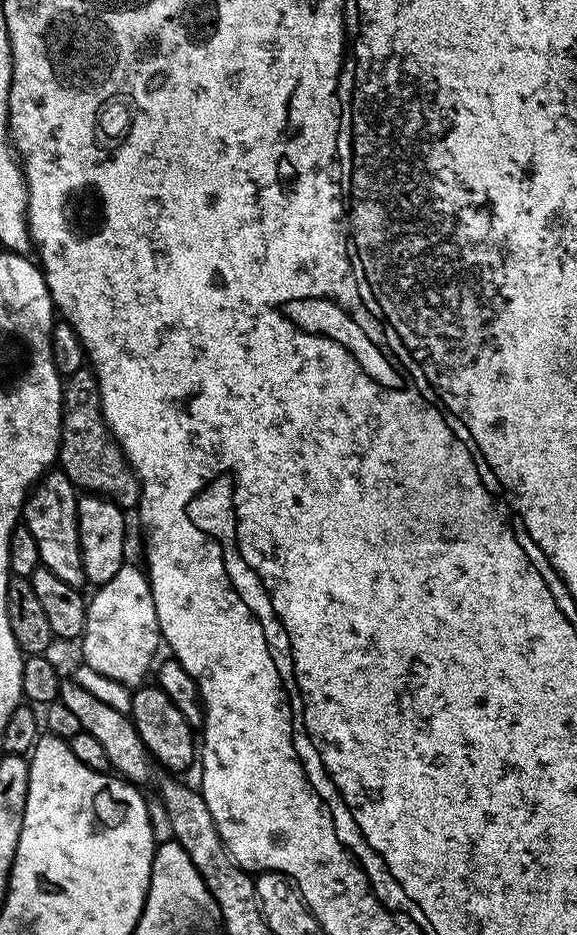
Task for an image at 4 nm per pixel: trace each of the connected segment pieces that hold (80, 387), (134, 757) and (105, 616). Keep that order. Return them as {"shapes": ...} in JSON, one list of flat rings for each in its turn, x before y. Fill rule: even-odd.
{"shapes":[[[91,367,79,368,74,370,74,374,67,376,62,414,64,417,60,427,59,471,65,472,81,493,107,496,119,508,135,509,140,502,140,480,124,457,120,444,104,423,100,388,96,384,96,373]],[[72,678,61,679,59,703,65,704,78,717,83,731,94,734,94,738,102,742,106,755,110,757,113,773,119,774,133,786,145,786,144,784,151,782,154,761,152,755,148,753,148,748,142,742,129,713,114,710,114,706,94,698,90,690,82,690,82,686,78,686]],[[125,562,110,582,93,591,96,593,87,601,86,626,78,644,86,667,98,670,98,674,106,674,106,678,114,678,114,682,124,684,130,690,141,687,147,676,149,679,157,659,156,651,162,648,158,610,154,610,148,573,137,564]]]}

